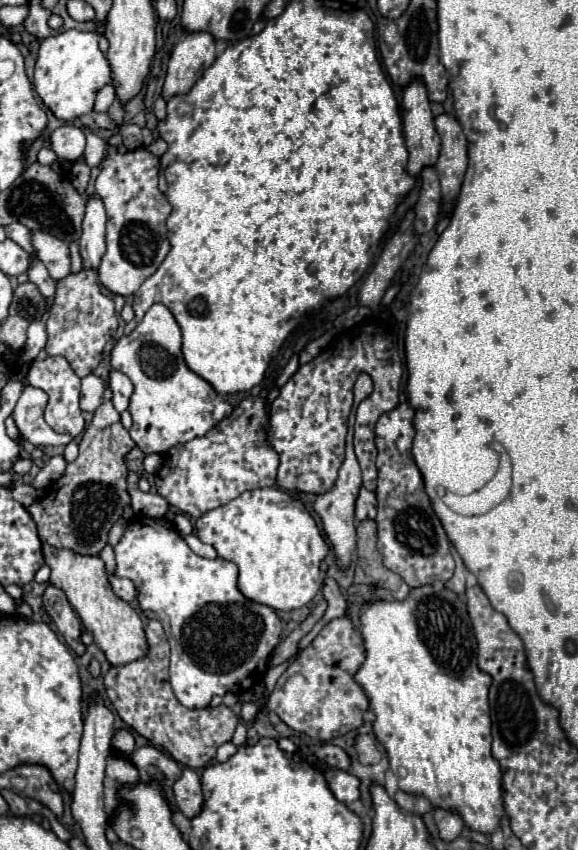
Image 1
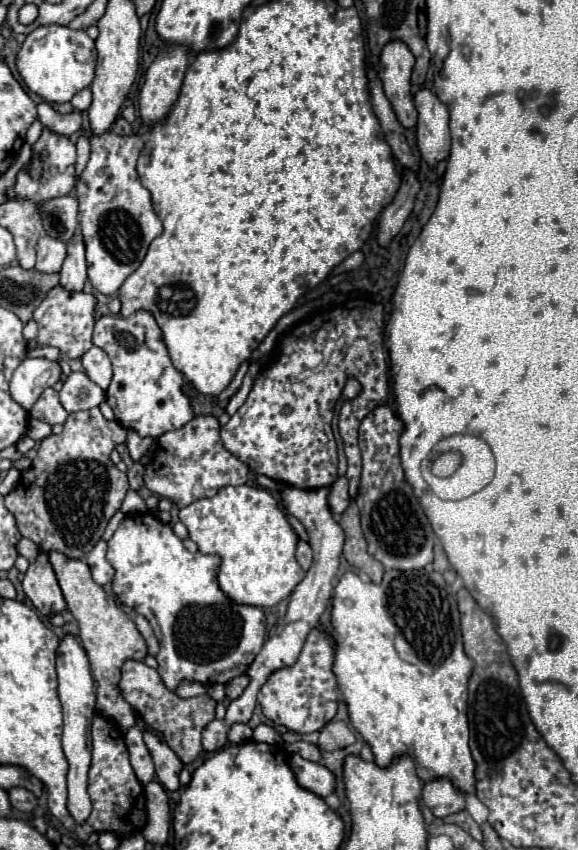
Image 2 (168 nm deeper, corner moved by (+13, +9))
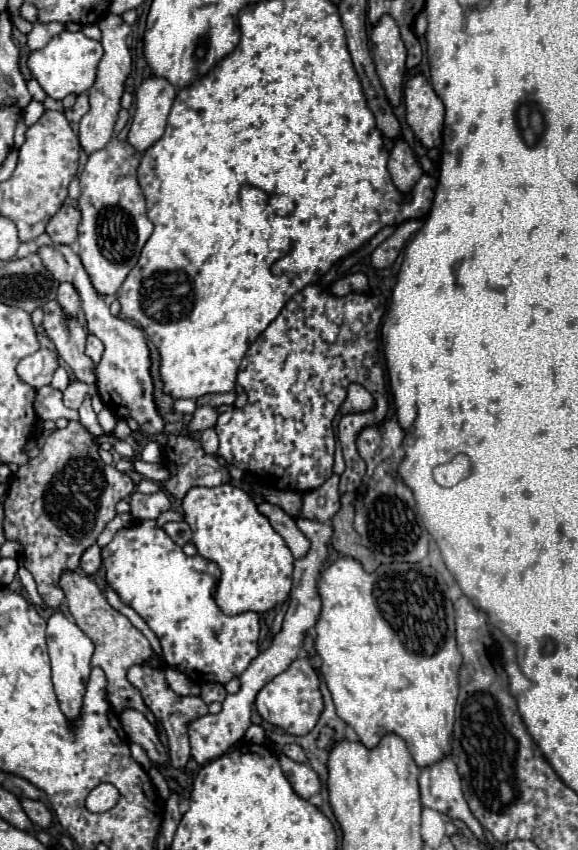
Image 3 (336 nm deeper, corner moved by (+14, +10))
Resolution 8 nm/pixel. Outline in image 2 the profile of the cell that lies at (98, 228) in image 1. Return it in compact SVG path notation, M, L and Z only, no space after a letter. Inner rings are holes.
M74 233L72 239L66 243L68 253L60 271L60 285L68 291L80 291L86 283L86 245L82 233Z

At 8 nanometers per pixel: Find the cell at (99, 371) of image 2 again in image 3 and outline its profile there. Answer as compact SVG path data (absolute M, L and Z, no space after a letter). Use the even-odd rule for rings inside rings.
M89 334L87 336L87 350L85 350L85 354L89 354L89 358L93 358L93 362L97 364L101 360L101 354L103 354L103 342L97 336Z

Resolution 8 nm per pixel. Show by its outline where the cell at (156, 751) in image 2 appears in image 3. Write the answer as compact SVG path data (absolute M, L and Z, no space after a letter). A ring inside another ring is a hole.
M123 708L119 712L119 720L121 720L121 726L129 738L129 742L135 742L135 744L141 744L151 762L157 764L157 766L165 766L169 762L169 756L155 732L155 728L149 724L149 720L137 712L135 708Z

